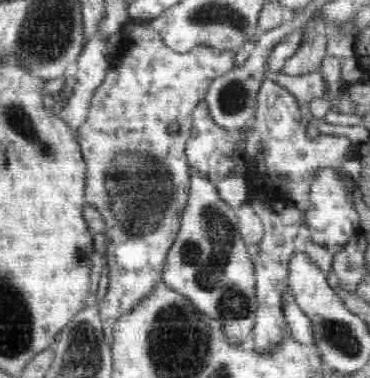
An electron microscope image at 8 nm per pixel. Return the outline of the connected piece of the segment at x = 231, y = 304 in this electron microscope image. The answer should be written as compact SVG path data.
M190 167L188 200L180 228L161 274L162 282L189 298L206 316L221 320L227 341L245 351L255 351L253 329L257 311L254 262L237 229L235 209L227 205L212 181Z

